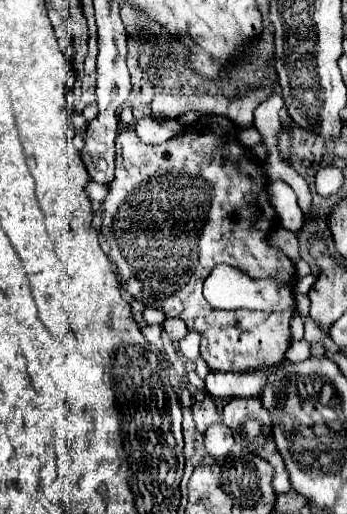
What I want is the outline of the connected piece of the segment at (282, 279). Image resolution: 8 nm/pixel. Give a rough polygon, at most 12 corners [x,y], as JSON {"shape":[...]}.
{"shape":[[207,133],[117,135],[95,213],[123,289],[203,333],[271,367],[285,311],[217,311],[217,263],[295,285],[261,165]]}

